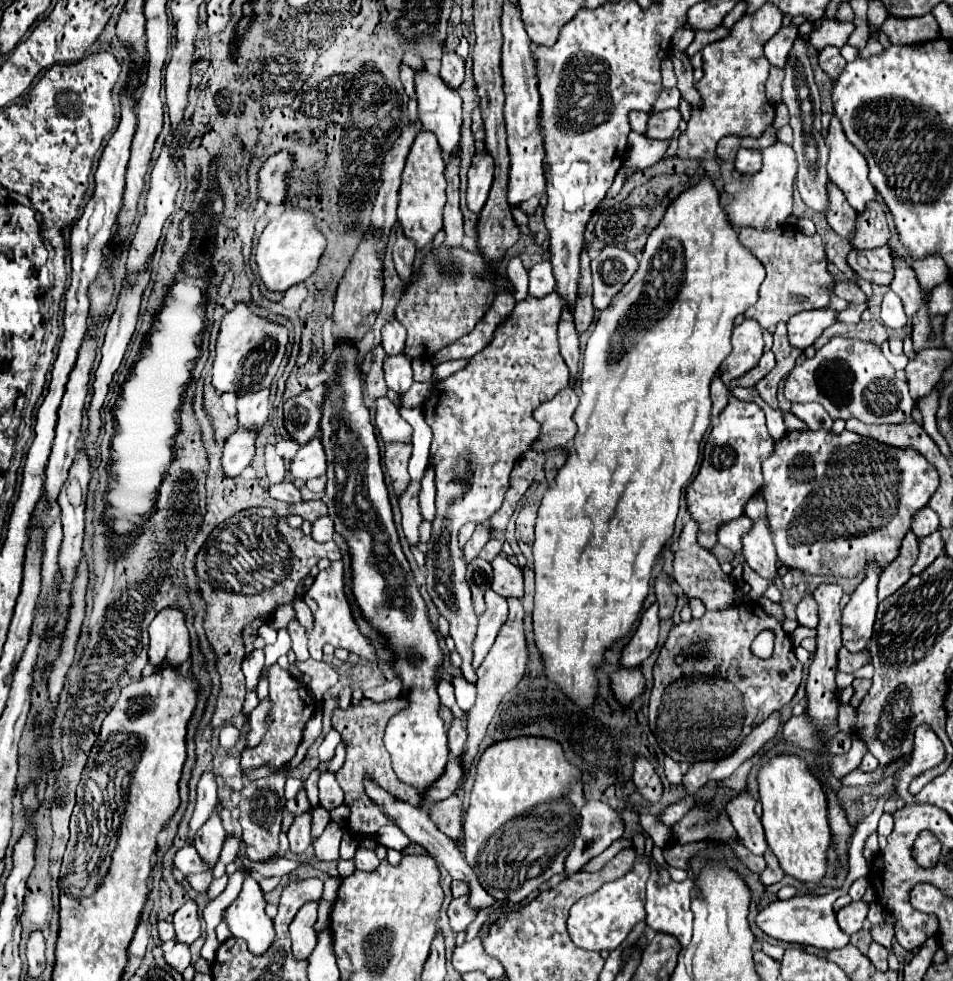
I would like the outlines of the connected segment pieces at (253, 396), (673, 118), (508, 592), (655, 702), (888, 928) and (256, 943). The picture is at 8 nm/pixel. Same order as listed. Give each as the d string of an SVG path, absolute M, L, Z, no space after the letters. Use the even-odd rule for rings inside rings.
M260 389L256 393L246 393L238 399L238 425L246 429L260 429L268 419L268 395L270 389Z
M666 109L662 113L654 113L648 119L648 131L644 133L644 137L658 139L658 141L672 139L674 131L678 129L680 119L682 119L682 115L678 109Z
M504 553L492 559L494 563L494 577L492 577L492 589L502 597L522 597L524 595L524 579L522 569L512 565Z
M742 601L728 611L706 611L702 619L678 623L660 649L652 677L648 719L658 745L674 761L700 763L732 755L734 747L738 747L762 719L782 709L794 697L802 681L802 663L796 659L792 639L784 633L780 623L758 603ZM762 629L774 633L774 653L770 659L760 659L750 651L752 641ZM696 639L710 643L708 655L692 655L692 661L682 665L674 663L676 655L686 655L686 651L690 651L688 643ZM780 673L786 677L782 679ZM706 675L732 683L738 695L714 695L714 685L706 685Z
M884 919L882 923L872 925L870 935L872 935L872 939L874 939L876 943L880 943L880 945L884 945L884 947L888 947L888 949L890 949L892 939L894 939L894 929L892 929L892 923L890 923L888 919Z
M250 871L244 873L242 891L238 897L226 907L224 919L234 937L240 937L248 943L250 951L262 955L268 951L274 941L272 919L264 913L266 901L262 897L260 885L252 879Z

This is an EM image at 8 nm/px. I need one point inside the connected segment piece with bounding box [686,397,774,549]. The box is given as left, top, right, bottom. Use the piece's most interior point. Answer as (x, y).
(731, 472)

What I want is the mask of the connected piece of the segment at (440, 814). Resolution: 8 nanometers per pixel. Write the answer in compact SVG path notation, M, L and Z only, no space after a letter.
M450 797L450 799L444 799L440 803L434 803L430 807L430 813L432 813L434 825L442 833L446 833L448 837L452 837L454 841L460 837L460 831L462 831L462 823L460 823L462 801L458 797Z

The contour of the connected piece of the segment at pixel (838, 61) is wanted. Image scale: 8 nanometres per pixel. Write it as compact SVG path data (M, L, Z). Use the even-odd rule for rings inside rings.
M824 47L820 51L820 67L830 75L830 79L834 81L842 69L846 67L846 61L844 57L840 55L840 49L838 47Z

